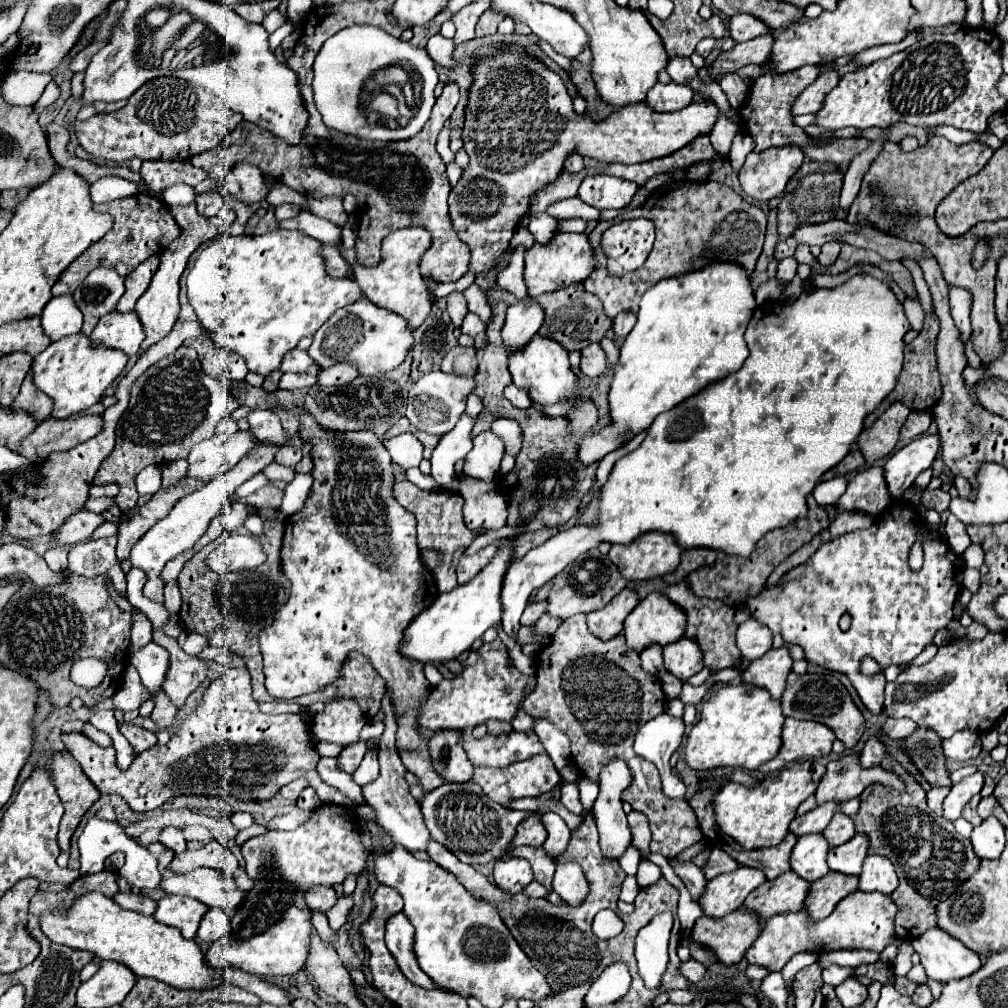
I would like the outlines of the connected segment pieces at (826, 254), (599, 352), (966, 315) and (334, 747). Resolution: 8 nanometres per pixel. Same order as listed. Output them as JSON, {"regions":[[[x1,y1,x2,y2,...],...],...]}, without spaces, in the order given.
{"regions":[[[828,242,828,244,822,246,822,252,818,256,818,262,822,266,830,266,830,264,836,262,838,254,840,254,840,242]],[[590,344,590,346,582,348,580,356,582,356,580,370,582,370,584,376,596,378,596,376,606,372,606,364,608,364,606,362,606,354,604,354,604,350,598,344]],[[950,286,950,310,952,310,952,318,954,318,956,326,962,332,964,342,968,342,968,336,972,332,972,328,970,328,970,308,972,308,970,290]],[[319,741,316,745,316,750,318,750,318,754,320,754,321,757,336,758,344,748,345,746,343,745,325,741]]]}

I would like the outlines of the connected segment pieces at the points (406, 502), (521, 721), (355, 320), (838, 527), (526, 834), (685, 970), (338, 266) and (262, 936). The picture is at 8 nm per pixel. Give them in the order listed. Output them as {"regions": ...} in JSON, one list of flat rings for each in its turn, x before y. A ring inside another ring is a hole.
{"regions":[[[396,482,394,484,394,498,416,516,418,522,418,546,420,550,434,550,442,554,442,563,433,571,433,578,439,593,452,591,458,586,456,570,452,565,452,554,458,546,470,546,476,534,472,534,462,522,462,506,464,498,454,492,424,492,416,488,412,482]],[[520,708,520,710,516,712,516,716,512,718,510,724,512,724,512,728,518,730,518,732,520,732,520,730,532,730,532,716,526,714,524,708]],[[358,298,354,304,336,310,314,334,314,342,308,354,322,368,332,366,336,360,356,362,362,376,374,376,380,372,390,372,400,366,414,344,412,330,400,314,392,314,384,308,372,306,366,298]],[[842,514,828,526,828,534,830,538,838,538,844,532,852,532,856,528,868,528,872,522,874,518,868,518,864,514]],[[530,816,526,818,520,826,518,826,518,832,514,836,514,840,510,842,508,850,516,848,516,846,542,846,544,840,546,840,546,830,544,830,544,824,540,820,540,816]],[[690,958,688,962,682,962,680,964,680,968,678,968,678,972,682,972,682,976,686,978,686,980,690,980,690,982,700,982,702,978,704,978,704,972,706,972,706,966,704,964,700,964,700,962,696,962,694,958]],[[322,244,322,250,320,254,324,256,324,262,326,262,326,272,332,276,332,278,342,278,342,276,348,276,354,278,352,274,352,268,346,264,346,260,340,256,338,248,336,246,330,246,330,244]],[[322,804,314,810,314,814,292,832,266,832,258,838,248,840,242,846,242,856,246,860,246,874,256,882,254,890,248,892,248,900,244,908,236,912,232,918,232,928,226,936,218,938,210,944,204,954,204,960,214,970,234,970,240,968,246,974,272,978,280,974,296,974,310,954,310,932,312,932,312,916,304,906,304,890,312,886,336,886,346,880,350,874,358,874,358,868,366,868,368,852,360,842,360,822,354,810,340,810,330,804]]]}

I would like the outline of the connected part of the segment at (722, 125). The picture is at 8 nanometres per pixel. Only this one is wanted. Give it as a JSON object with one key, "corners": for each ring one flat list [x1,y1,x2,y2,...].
{"corners":[[720,114,716,126,714,126,712,132,710,132,712,148,714,148,718,154,726,156,728,150,730,150,730,146,732,146,732,138,734,138,734,134,736,134,736,124,730,122,730,120,726,120,726,118]]}

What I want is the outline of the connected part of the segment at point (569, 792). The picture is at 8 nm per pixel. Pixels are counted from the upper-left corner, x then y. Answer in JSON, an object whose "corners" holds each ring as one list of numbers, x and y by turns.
{"corners":[[576,782,567,783,562,787,560,801,570,812,582,814,582,804,580,804,579,789]]}

